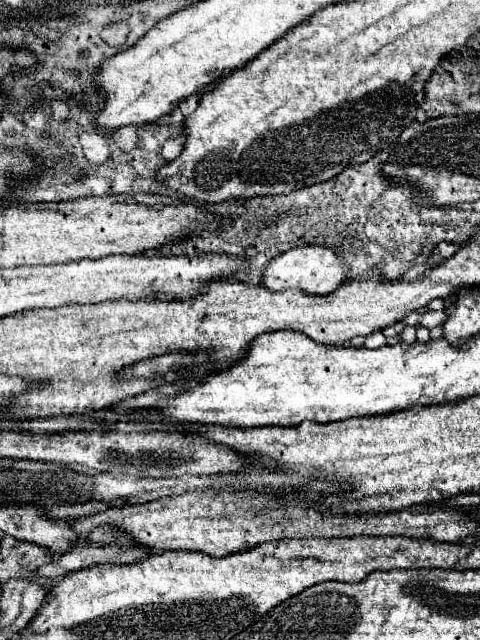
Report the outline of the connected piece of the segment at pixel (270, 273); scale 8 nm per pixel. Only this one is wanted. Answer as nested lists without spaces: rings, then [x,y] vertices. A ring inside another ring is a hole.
[[[302,246],[272,258],[264,270],[260,284],[272,292],[294,288],[294,290],[304,290],[306,294],[326,296],[332,294],[342,284],[344,278],[348,278],[348,270],[344,268],[342,260],[334,254],[334,250],[322,246]]]

